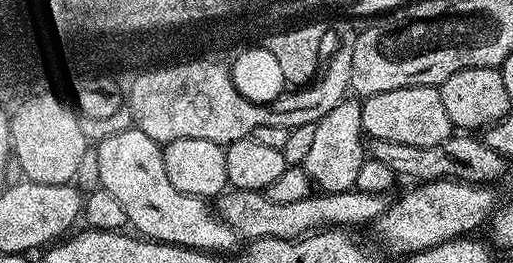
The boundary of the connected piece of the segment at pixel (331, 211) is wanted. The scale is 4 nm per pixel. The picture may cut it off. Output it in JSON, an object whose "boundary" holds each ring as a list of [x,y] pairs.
{"boundary":[[[231,190],[225,192],[216,203],[217,214],[245,240],[278,238],[296,240],[323,228],[352,229],[354,225],[371,224],[392,204],[389,194],[348,190],[336,193],[314,193],[297,203],[277,203],[263,192]]]}

